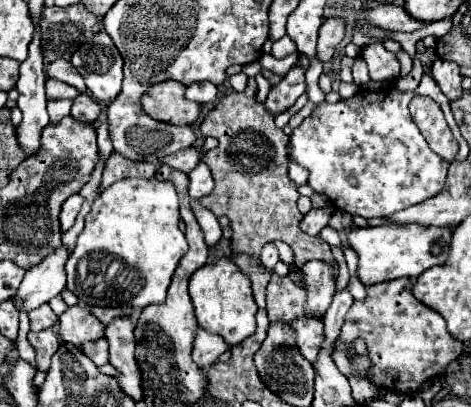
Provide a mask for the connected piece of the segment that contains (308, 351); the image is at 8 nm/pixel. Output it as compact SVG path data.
M299 317L291 323L291 329L295 331L295 345L299 353L313 363L317 359L317 349L323 341L323 321Z

